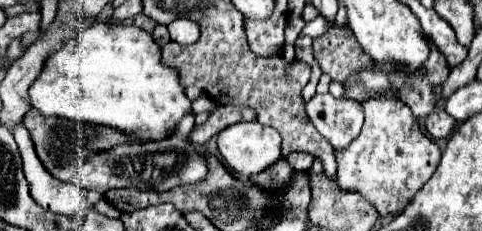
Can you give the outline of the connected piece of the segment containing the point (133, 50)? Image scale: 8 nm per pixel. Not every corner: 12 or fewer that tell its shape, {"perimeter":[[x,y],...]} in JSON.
{"perimeter":[[133,24],[79,32],[29,88],[45,116],[165,140],[179,72]]}

